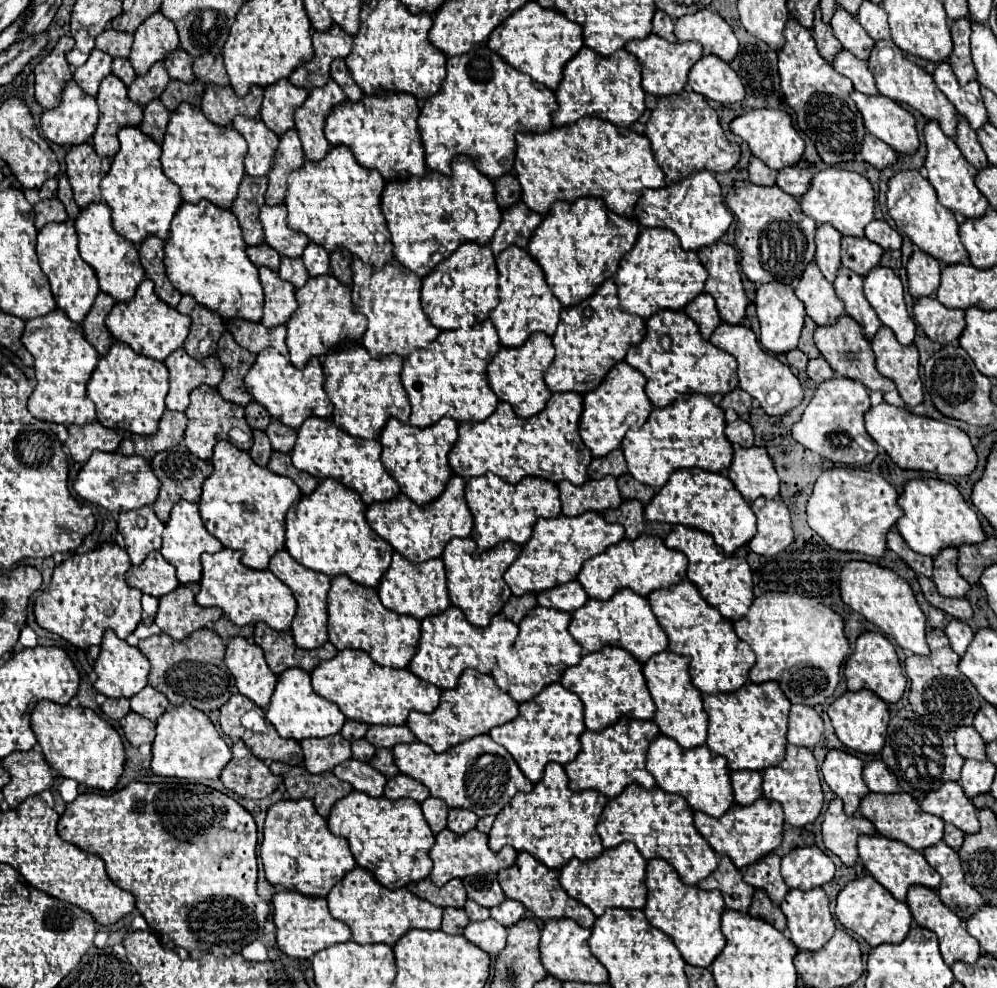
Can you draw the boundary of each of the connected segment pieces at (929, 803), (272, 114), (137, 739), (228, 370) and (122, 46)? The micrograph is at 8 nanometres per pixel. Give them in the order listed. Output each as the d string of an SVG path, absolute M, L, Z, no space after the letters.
M946 782L938 790L926 794L920 808L928 814L940 816L944 822L954 824L956 828L964 830L966 834L974 834L980 830L976 808L964 796L964 790L958 782Z
M282 80L276 82L274 86L266 86L260 118L270 130L274 130L280 136L286 130L294 128L294 110L302 106L306 96L308 90L290 84L290 80Z
M130 712L126 718L120 720L120 726L122 726L122 732L124 732L126 740L128 740L132 746L140 746L140 744L144 744L144 742L152 742L152 740L154 740L152 720L142 718L140 714Z
M224 332L218 340L218 358L224 366L224 378L218 384L218 392L222 398L236 402L238 406L246 406L250 402L250 394L244 386L244 376L256 360L256 354L238 346L230 332Z
M106 28L106 30L96 38L96 48L98 48L98 50L106 50L106 54L110 54L112 58L116 58L116 56L128 58L130 48L132 48L132 34L116 32L116 30L112 30L112 28Z

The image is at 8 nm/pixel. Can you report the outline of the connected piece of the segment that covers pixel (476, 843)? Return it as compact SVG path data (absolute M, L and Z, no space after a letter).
M444 828L442 832L436 834L436 844L430 848L428 854L434 862L430 878L436 886L444 886L452 878L464 878L464 876L482 874L482 872L498 872L502 868L512 866L518 856L518 852L512 846L504 846L500 852L492 852L488 848L488 836L476 828L466 834L454 834L452 830Z

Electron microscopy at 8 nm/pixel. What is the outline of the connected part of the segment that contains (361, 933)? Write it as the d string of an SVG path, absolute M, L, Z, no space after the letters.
M354 866L354 870L346 872L344 878L330 890L326 900L330 914L336 920L348 924L348 928L352 930L352 940L358 944L386 942L392 946L400 936L404 936L412 928L438 930L442 922L442 908L426 902L424 898L418 898L406 888L398 890L384 888L362 866Z

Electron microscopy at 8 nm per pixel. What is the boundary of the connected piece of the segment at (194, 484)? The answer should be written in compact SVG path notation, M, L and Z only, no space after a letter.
M178 444L170 450L158 452L152 458L152 470L156 474L156 478L160 480L160 494L154 502L154 512L156 516L166 522L170 518L170 510L178 500L188 500L188 502L198 502L200 500L200 490L202 490L202 482L212 474L212 462L208 460L198 460L194 454L190 454L190 450L184 444Z

